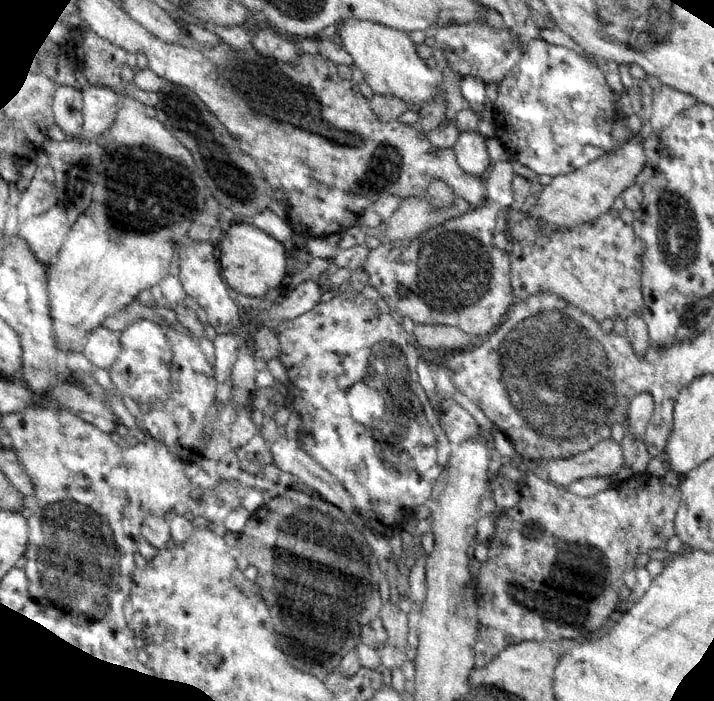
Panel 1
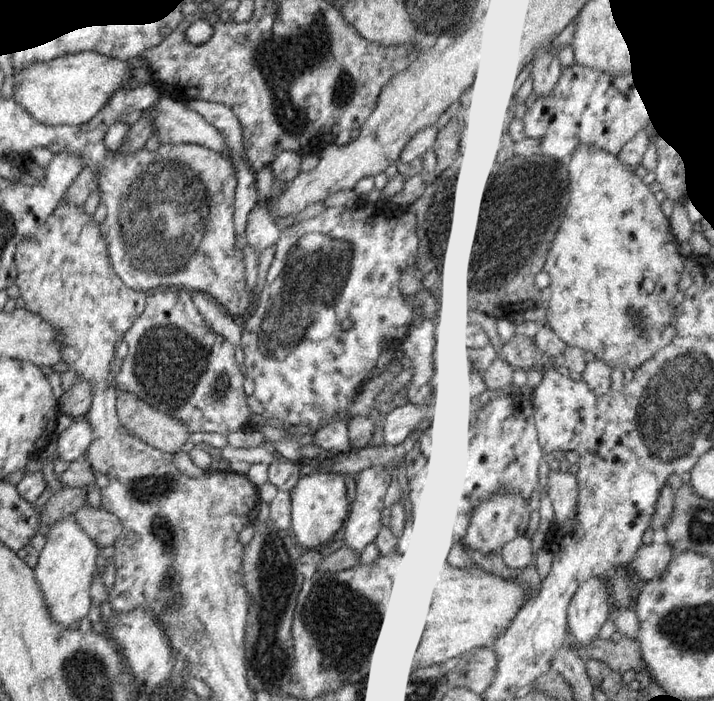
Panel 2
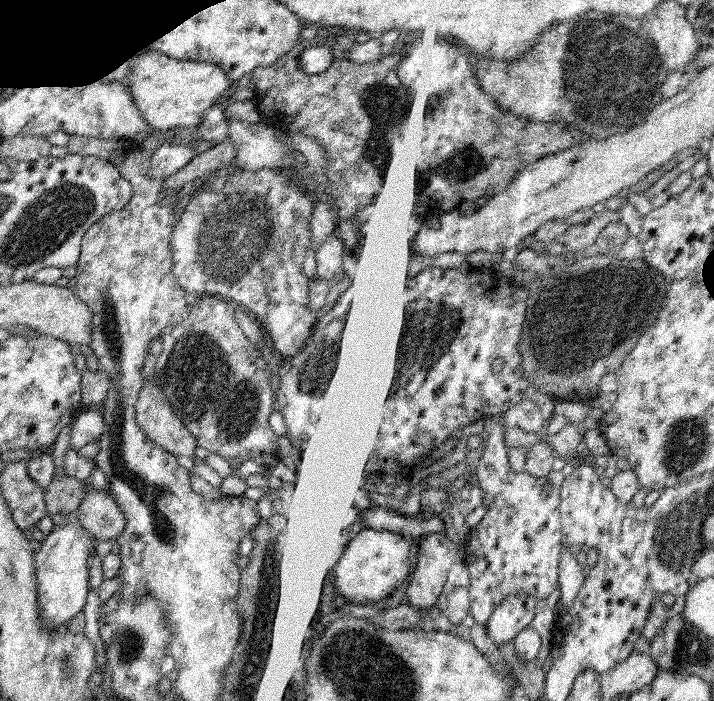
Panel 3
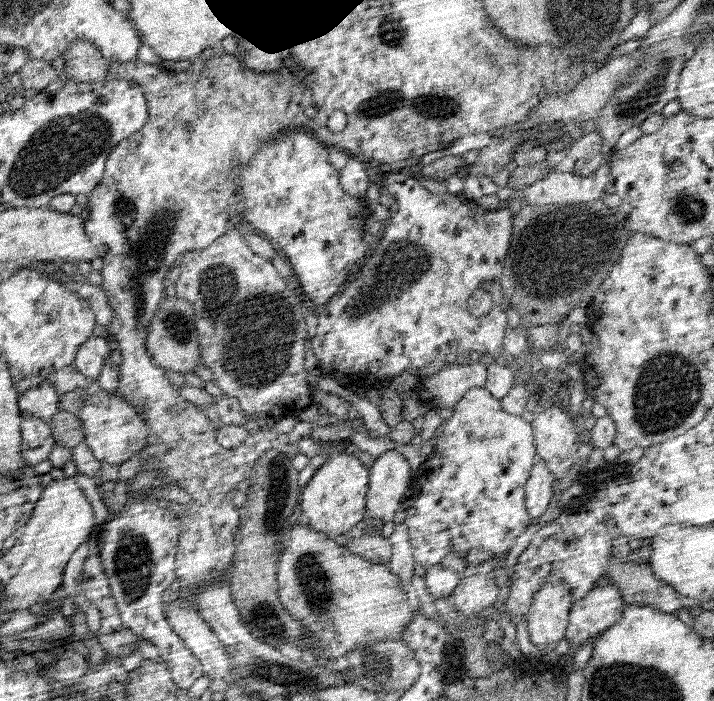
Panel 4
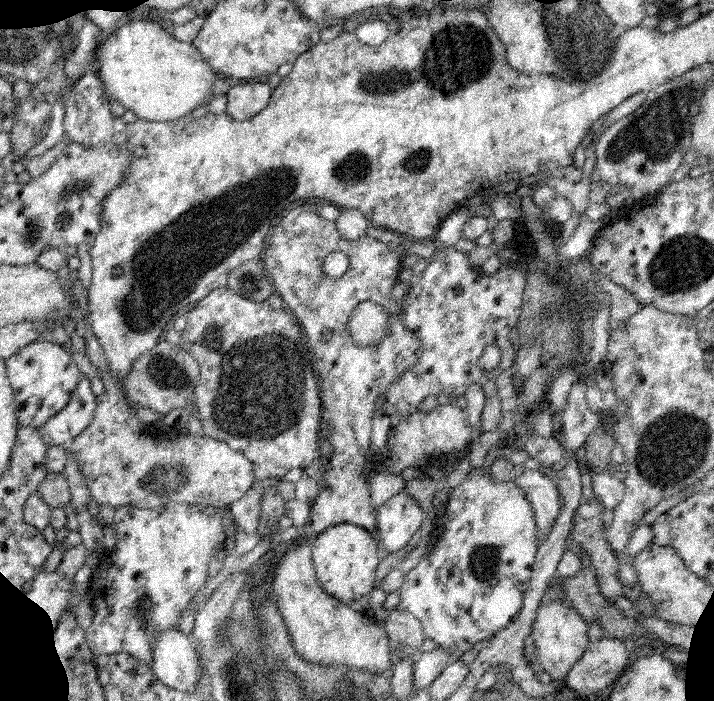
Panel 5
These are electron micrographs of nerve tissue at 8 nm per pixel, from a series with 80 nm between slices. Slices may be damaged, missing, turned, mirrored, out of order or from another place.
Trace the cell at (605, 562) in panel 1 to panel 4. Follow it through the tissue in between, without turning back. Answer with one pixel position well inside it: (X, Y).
(414, 72)

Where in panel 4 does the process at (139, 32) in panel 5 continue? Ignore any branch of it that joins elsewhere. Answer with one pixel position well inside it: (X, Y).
(173, 13)

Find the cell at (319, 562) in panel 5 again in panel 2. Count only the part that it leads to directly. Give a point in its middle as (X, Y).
(320, 504)

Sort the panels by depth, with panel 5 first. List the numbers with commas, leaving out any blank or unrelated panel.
5, 4, 3, 2, 1

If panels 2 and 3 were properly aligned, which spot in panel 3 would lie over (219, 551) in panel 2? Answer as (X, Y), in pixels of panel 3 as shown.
(222, 572)

